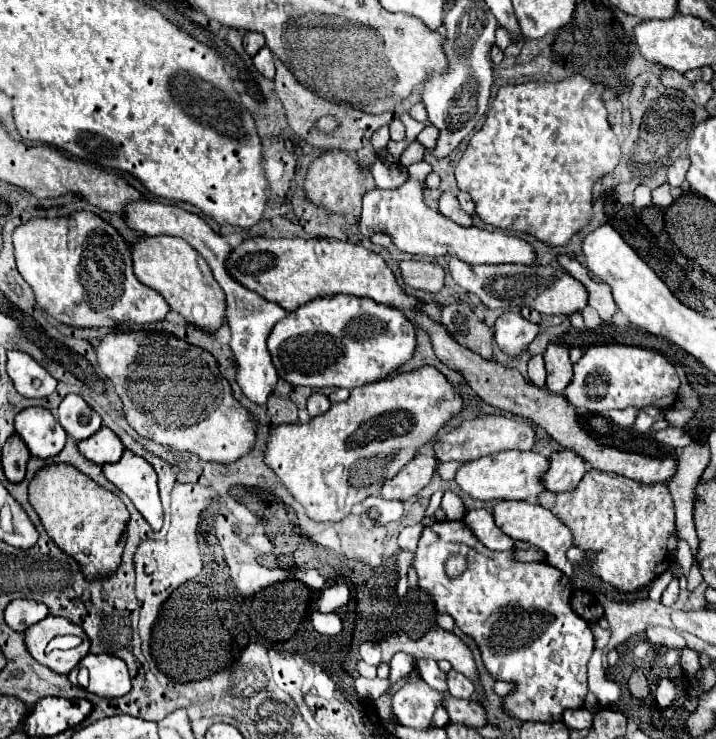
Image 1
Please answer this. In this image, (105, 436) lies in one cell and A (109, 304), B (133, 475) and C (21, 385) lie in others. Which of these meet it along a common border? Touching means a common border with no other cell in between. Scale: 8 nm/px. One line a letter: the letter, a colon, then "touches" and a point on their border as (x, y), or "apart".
A: apart
B: touches (114, 461)
C: apart

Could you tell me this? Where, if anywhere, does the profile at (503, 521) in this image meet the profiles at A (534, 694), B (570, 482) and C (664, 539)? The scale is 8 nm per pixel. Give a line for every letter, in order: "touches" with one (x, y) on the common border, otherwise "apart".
A: touches (557, 569)
B: apart
C: touches (557, 519)

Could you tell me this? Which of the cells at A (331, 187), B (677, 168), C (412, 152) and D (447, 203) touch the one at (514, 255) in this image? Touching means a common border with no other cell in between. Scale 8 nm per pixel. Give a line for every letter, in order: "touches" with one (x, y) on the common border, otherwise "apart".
A: touches (361, 200)
B: apart
C: touches (415, 162)
D: touches (452, 219)

